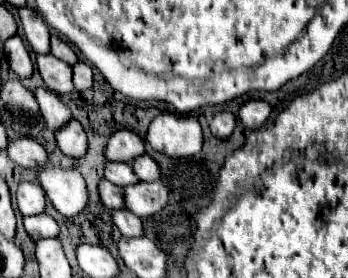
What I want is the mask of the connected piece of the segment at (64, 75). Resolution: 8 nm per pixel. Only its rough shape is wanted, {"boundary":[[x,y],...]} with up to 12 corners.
{"boundary":[[38,55],[38,71],[48,89],[74,91],[72,65],[54,55]]}

